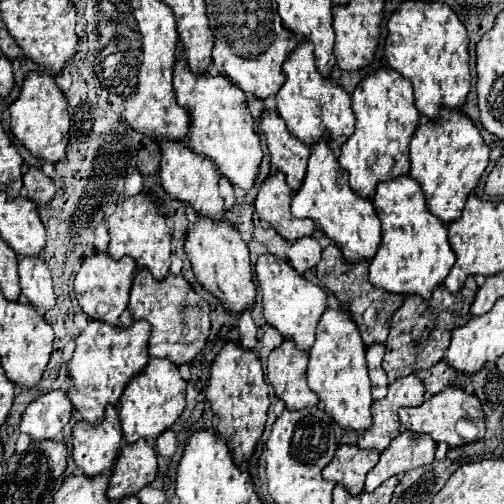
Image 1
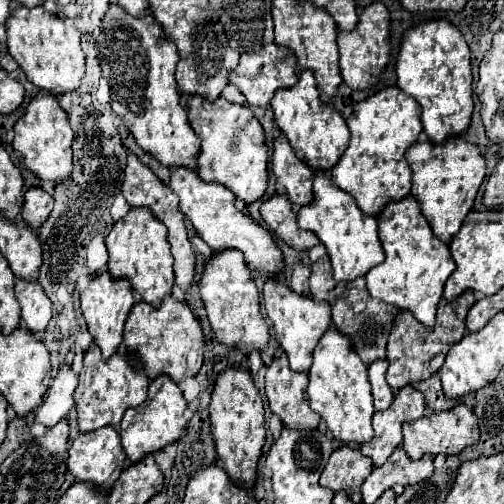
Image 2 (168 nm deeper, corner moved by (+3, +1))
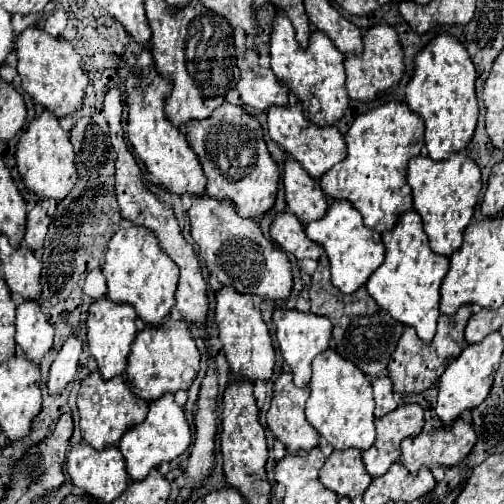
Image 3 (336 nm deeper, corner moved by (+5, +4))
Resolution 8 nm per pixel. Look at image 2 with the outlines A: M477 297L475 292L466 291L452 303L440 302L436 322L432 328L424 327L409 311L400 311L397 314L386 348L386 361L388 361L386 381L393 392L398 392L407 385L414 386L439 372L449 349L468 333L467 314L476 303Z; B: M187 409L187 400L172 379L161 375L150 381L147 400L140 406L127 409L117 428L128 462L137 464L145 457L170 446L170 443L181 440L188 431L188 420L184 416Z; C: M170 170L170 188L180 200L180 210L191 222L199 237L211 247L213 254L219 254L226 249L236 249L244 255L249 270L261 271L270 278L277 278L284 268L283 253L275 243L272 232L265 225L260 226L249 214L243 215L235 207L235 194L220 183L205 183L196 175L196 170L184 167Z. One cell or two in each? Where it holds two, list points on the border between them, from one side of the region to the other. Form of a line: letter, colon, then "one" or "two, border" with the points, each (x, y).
A: one
B: one
C: one

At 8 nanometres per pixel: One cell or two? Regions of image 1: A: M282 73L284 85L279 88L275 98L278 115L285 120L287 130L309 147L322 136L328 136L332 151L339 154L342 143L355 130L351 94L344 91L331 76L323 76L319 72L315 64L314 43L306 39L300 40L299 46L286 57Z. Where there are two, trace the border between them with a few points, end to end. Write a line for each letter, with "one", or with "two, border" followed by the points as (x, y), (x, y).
A: one

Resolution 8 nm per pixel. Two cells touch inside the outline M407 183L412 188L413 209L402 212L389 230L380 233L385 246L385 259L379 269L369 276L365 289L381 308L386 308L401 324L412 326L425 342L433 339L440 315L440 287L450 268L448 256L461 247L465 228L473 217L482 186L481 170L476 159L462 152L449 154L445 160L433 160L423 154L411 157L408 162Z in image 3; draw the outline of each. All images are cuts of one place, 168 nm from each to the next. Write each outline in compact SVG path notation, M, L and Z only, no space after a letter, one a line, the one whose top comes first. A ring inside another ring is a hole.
M464 151L449 154L445 160L415 155L408 162L406 179L412 188L413 209L423 219L424 231L433 252L452 256L461 247L464 230L474 219L473 211L484 186L476 159L471 159Z
M415 209L402 212L389 230L380 233L385 246L385 259L369 276L365 289L381 308L386 308L401 324L412 326L425 342L433 339L440 315L440 287L450 268L448 256L433 252L423 219Z

